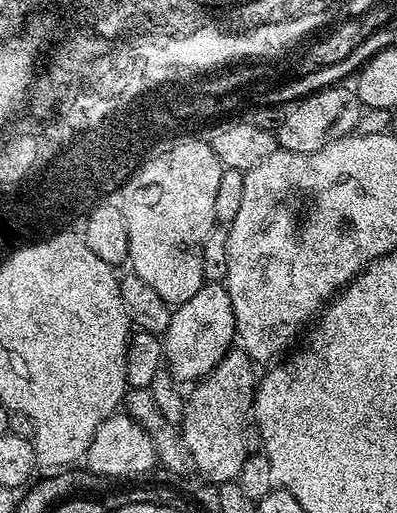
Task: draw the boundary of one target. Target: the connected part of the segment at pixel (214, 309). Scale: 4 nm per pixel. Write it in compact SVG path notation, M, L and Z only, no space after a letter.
M206 283L194 296L189 296L189 300L171 311L169 328L161 338L165 366L180 383L194 384L217 368L219 361L232 349L236 338L233 300L229 300L226 285Z

